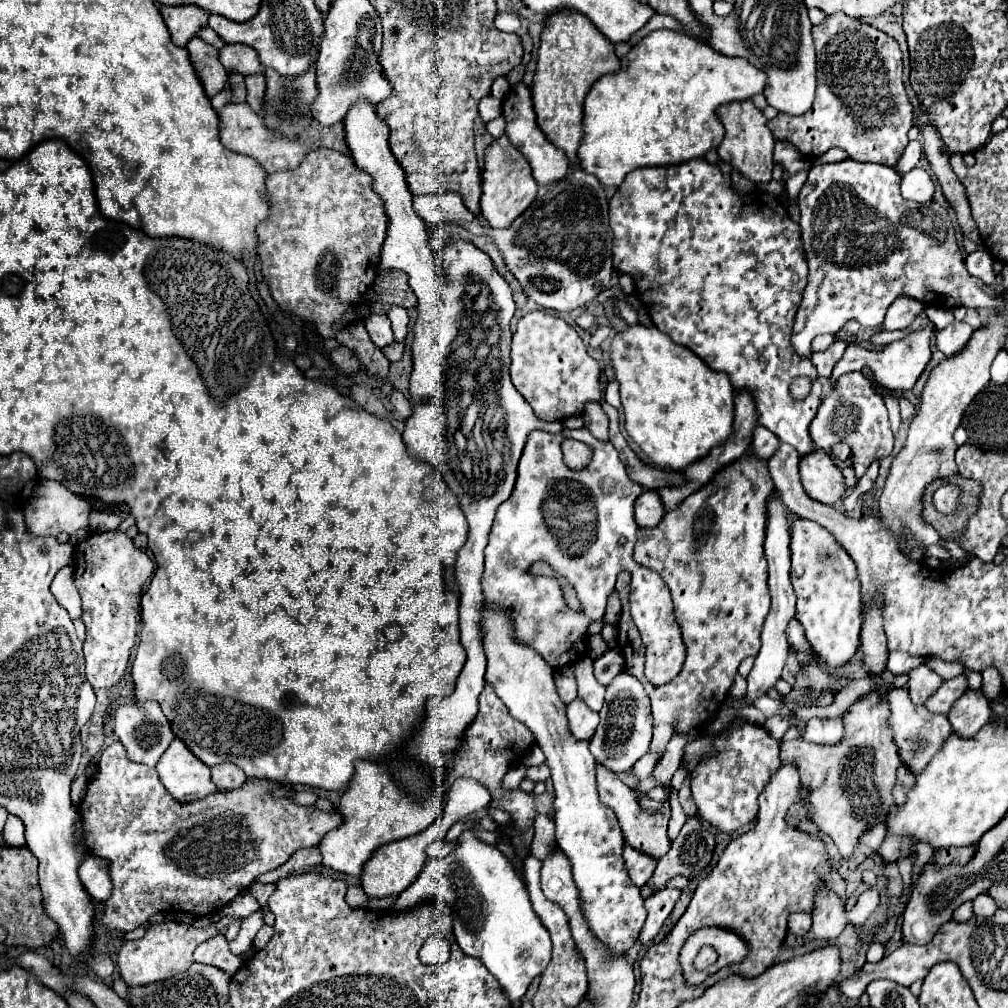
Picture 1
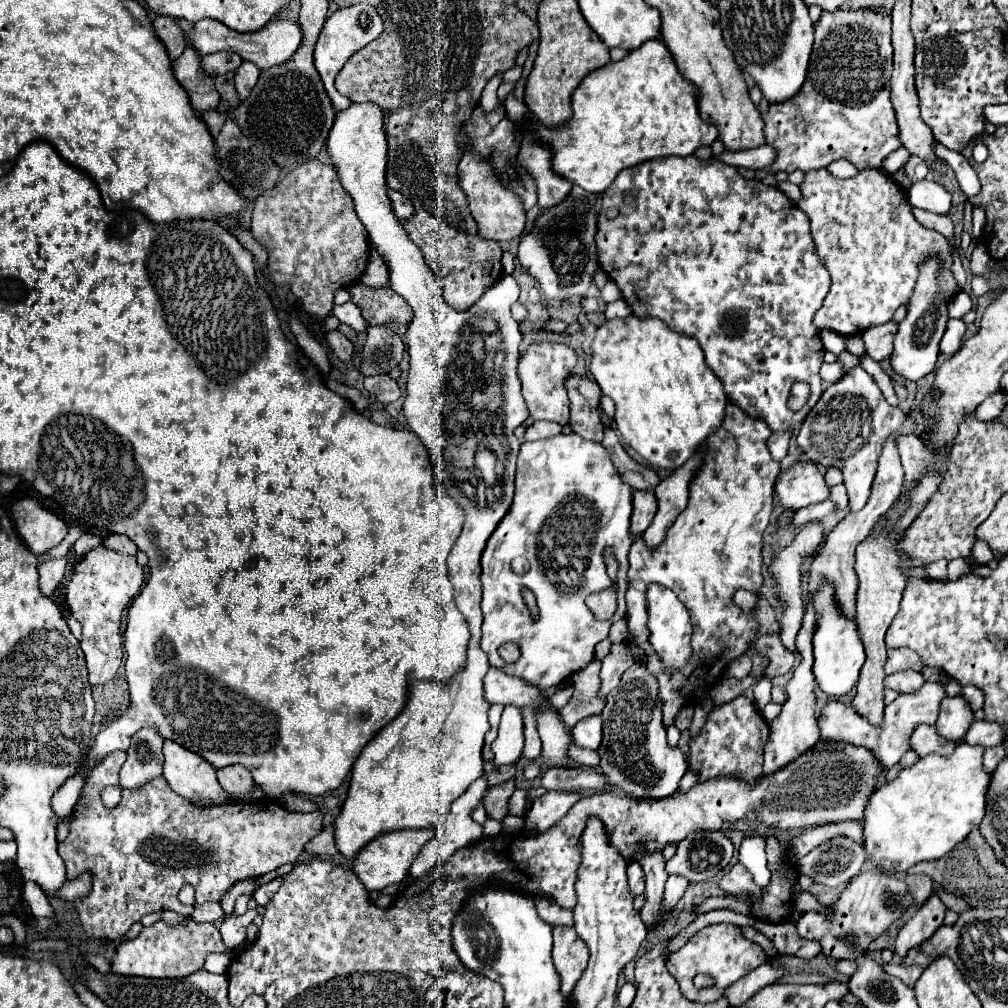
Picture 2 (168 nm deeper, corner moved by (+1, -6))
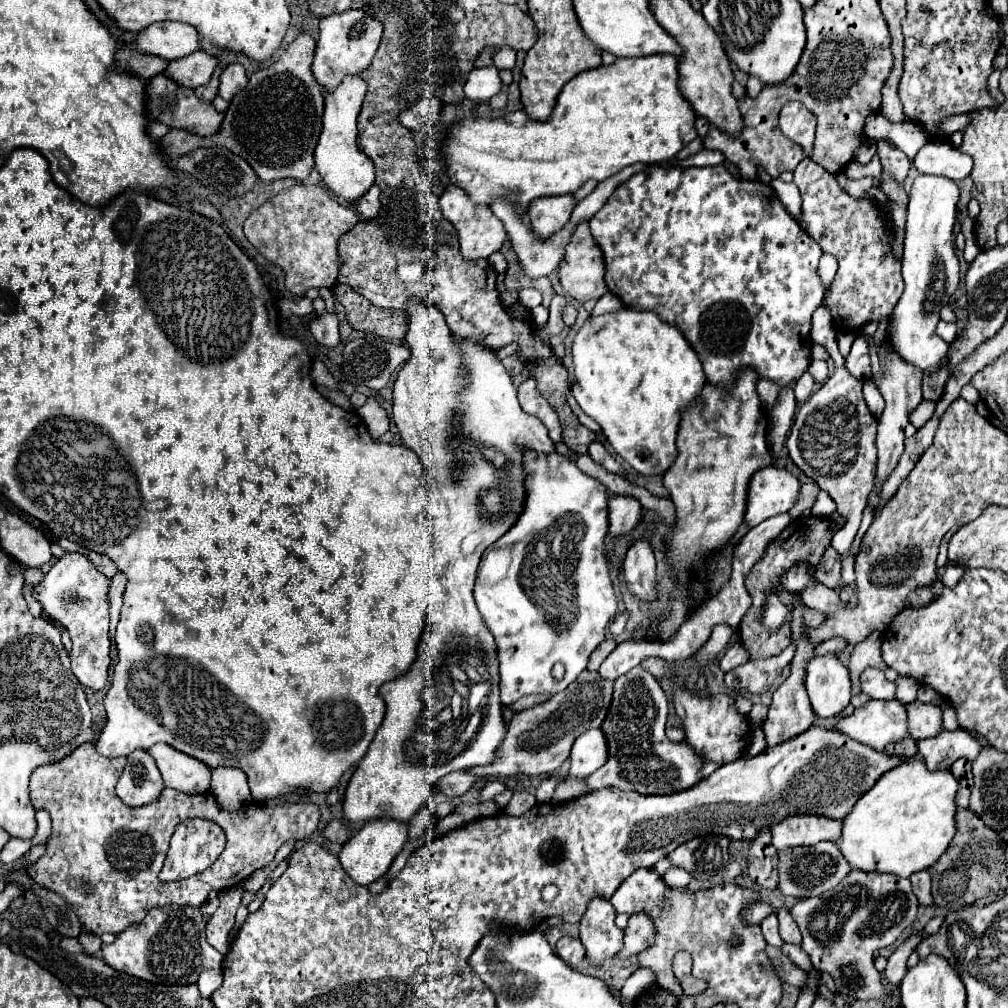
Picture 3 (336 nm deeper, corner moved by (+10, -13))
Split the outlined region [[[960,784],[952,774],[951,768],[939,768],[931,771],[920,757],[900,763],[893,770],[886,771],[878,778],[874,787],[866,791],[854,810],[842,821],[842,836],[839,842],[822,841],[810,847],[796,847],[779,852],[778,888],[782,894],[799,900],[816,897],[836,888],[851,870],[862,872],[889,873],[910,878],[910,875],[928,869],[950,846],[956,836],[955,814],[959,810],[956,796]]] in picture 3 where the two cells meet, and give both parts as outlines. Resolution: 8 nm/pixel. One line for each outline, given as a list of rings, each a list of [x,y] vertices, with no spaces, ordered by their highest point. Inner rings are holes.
[[[920,757],[905,760],[893,770],[886,771],[874,787],[858,799],[854,810],[842,821],[838,847],[851,870],[910,878],[913,873],[928,869],[956,836],[959,788],[951,768],[931,771]]]
[[[822,841],[810,847],[796,847],[779,852],[778,888],[782,894],[799,900],[816,897],[836,888],[850,873],[851,867],[839,851],[838,843]]]

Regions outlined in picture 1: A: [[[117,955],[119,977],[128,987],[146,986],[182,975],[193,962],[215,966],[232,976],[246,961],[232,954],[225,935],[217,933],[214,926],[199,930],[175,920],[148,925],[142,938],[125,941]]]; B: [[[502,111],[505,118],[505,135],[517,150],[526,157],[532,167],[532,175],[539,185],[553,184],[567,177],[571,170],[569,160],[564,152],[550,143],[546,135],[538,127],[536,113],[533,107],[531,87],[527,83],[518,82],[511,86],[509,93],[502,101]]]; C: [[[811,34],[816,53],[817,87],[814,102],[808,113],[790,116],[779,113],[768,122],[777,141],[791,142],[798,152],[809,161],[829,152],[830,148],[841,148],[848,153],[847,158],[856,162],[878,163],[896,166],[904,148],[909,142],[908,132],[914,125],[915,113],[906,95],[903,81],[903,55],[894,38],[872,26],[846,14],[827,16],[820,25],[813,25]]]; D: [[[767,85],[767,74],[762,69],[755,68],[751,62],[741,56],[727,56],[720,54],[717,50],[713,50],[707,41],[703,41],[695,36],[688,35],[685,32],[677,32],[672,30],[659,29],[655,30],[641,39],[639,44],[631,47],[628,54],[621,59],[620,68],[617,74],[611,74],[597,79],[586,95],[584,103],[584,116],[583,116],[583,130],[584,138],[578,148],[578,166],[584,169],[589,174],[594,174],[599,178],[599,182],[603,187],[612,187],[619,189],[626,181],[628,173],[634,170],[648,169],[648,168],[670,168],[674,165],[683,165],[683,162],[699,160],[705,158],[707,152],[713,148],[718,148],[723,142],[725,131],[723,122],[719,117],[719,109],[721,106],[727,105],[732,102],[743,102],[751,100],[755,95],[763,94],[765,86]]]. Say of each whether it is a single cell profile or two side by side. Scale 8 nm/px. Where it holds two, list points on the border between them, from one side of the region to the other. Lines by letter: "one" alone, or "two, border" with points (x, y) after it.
A: two, border (217, 934), (203, 941), (192, 952), (193, 961)
B: one
C: one
D: one

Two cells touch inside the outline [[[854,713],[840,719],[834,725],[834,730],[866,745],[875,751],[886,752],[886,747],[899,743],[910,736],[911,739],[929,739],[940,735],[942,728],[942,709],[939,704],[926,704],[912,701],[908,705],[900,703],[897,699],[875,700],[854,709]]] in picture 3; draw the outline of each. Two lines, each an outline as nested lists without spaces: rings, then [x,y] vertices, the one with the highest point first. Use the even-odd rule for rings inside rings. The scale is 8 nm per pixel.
[[[897,699],[875,700],[854,709],[854,713],[840,719],[834,725],[834,730],[866,745],[875,751],[886,752],[886,747],[899,743],[909,736],[909,722],[907,718],[907,704],[900,703]]]
[[[912,701],[907,705],[909,736],[914,740],[929,739],[940,735],[942,728],[942,709],[939,704],[926,704]]]

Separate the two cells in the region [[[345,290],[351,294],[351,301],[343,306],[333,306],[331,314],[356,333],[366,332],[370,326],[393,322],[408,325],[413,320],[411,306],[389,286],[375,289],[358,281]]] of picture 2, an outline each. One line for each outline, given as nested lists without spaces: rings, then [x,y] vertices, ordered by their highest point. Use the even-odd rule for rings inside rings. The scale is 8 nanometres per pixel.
[[[358,281],[345,290],[351,294],[350,302],[359,308],[369,327],[393,322],[408,325],[413,320],[411,306],[389,286],[375,289]]]
[[[347,302],[343,306],[333,306],[332,311],[331,314],[335,315],[340,323],[351,326],[356,333],[366,332],[370,328],[367,322],[365,322],[365,319],[363,319],[359,308],[351,302]]]

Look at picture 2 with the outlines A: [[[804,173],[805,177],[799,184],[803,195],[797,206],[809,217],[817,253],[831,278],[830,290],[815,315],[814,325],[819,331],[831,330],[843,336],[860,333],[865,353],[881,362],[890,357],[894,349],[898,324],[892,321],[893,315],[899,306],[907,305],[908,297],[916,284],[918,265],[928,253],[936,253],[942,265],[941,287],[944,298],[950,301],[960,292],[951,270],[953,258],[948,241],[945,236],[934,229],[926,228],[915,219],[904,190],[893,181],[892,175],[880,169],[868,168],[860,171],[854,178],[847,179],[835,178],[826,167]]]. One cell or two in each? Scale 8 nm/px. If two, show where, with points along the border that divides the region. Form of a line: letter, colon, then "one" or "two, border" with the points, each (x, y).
A: two, border (891, 321), (871, 325), (860, 333)

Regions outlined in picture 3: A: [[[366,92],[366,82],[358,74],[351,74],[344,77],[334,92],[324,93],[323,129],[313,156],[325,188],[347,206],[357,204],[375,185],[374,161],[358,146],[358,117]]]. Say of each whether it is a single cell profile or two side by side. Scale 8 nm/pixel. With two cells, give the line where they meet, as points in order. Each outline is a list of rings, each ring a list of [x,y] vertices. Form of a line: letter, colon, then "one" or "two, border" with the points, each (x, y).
A: one

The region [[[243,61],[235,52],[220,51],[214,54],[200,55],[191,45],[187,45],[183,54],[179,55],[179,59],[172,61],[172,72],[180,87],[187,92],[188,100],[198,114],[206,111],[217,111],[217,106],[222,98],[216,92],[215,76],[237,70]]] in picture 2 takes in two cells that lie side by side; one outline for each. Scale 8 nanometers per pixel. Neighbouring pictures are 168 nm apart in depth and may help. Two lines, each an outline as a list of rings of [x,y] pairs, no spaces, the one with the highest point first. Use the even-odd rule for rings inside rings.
[[[187,45],[179,59],[172,61],[172,72],[196,113],[217,111],[221,97],[216,92],[214,78],[203,73],[200,54]]]
[[[220,51],[214,54],[200,55],[203,73],[212,78],[224,74],[225,72],[237,70],[243,61],[238,54],[231,51]]]

